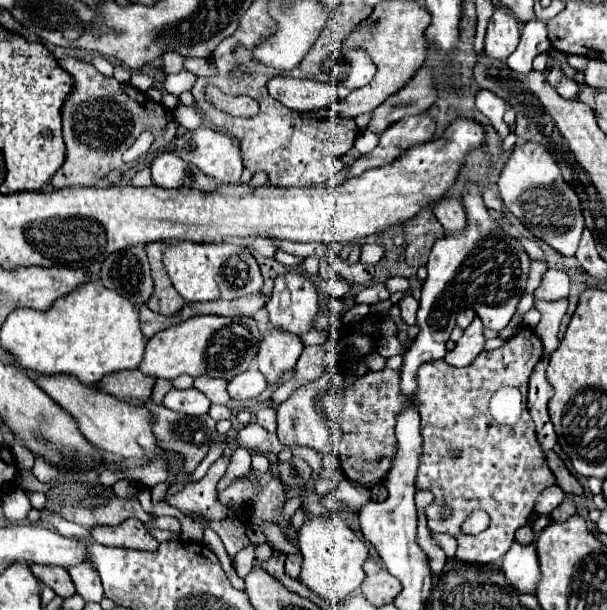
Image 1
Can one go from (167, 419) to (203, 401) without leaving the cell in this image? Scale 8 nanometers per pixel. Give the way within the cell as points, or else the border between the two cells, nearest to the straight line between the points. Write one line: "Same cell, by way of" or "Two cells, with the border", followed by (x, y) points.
Two cells, with the border (162, 405), (169, 410), (188, 414), (189, 416), (199, 417), (208, 414)

